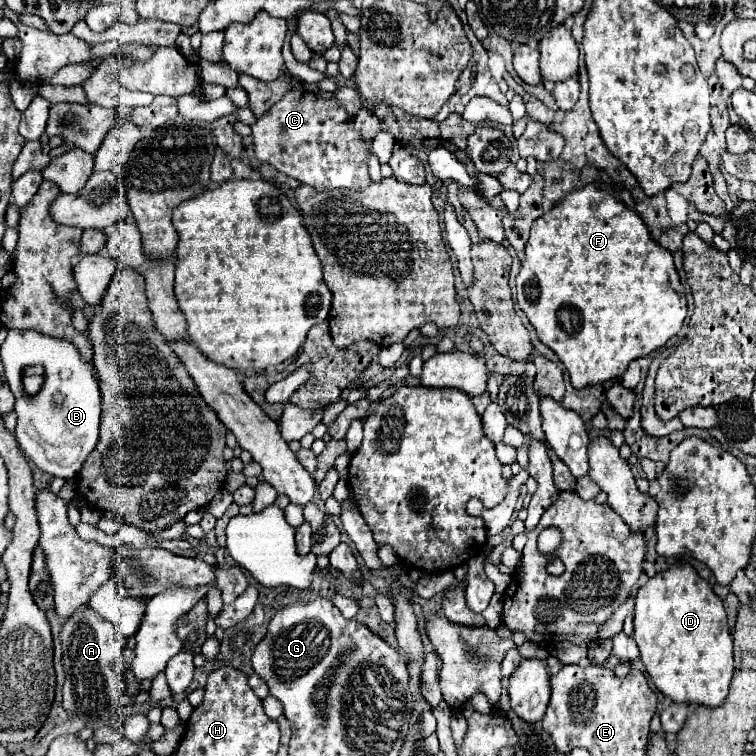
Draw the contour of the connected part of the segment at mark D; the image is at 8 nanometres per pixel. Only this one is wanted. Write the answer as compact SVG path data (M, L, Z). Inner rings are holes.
M674 564L636 592L634 640L654 686L672 702L720 706L734 676L732 634L722 600L690 564Z

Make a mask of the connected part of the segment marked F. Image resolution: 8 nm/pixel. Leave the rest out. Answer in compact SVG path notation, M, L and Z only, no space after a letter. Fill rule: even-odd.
M594 184L572 190L532 224L526 258L516 276L516 302L536 328L538 338L562 360L574 388L620 378L632 360L650 354L676 336L688 312L672 252L652 240L634 210Z

